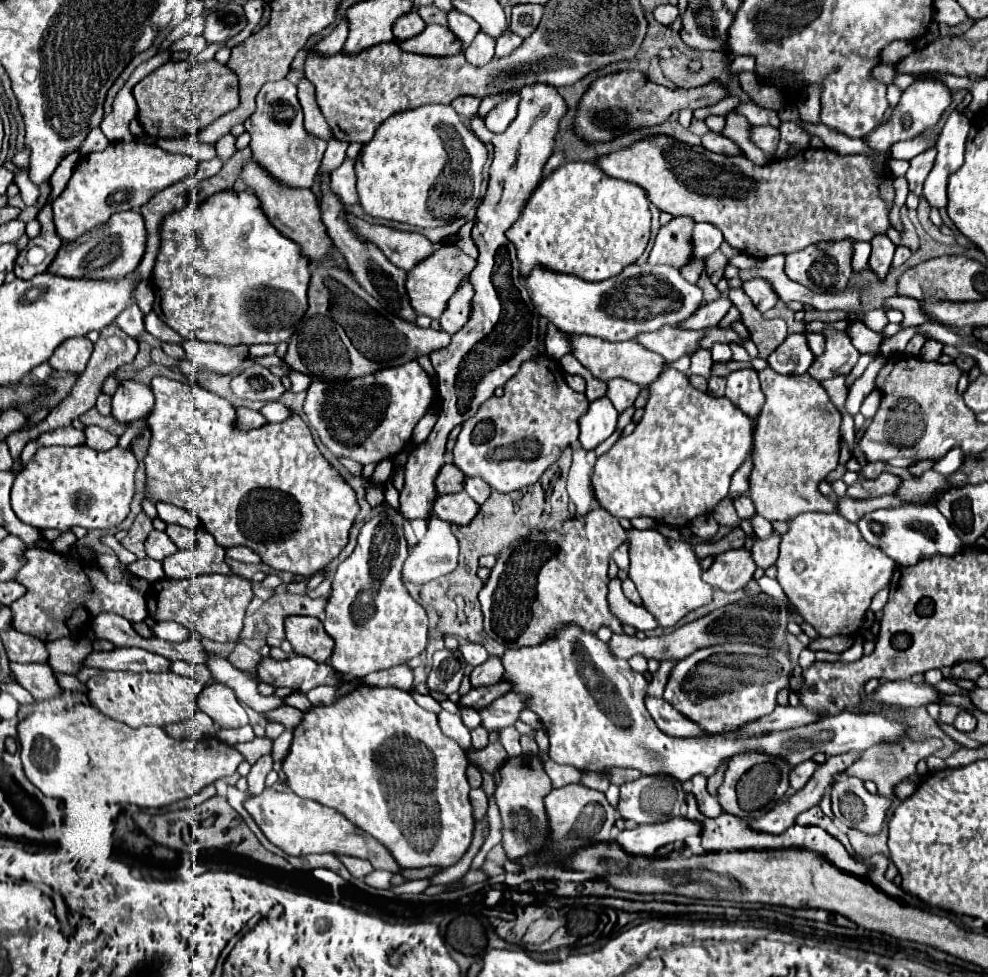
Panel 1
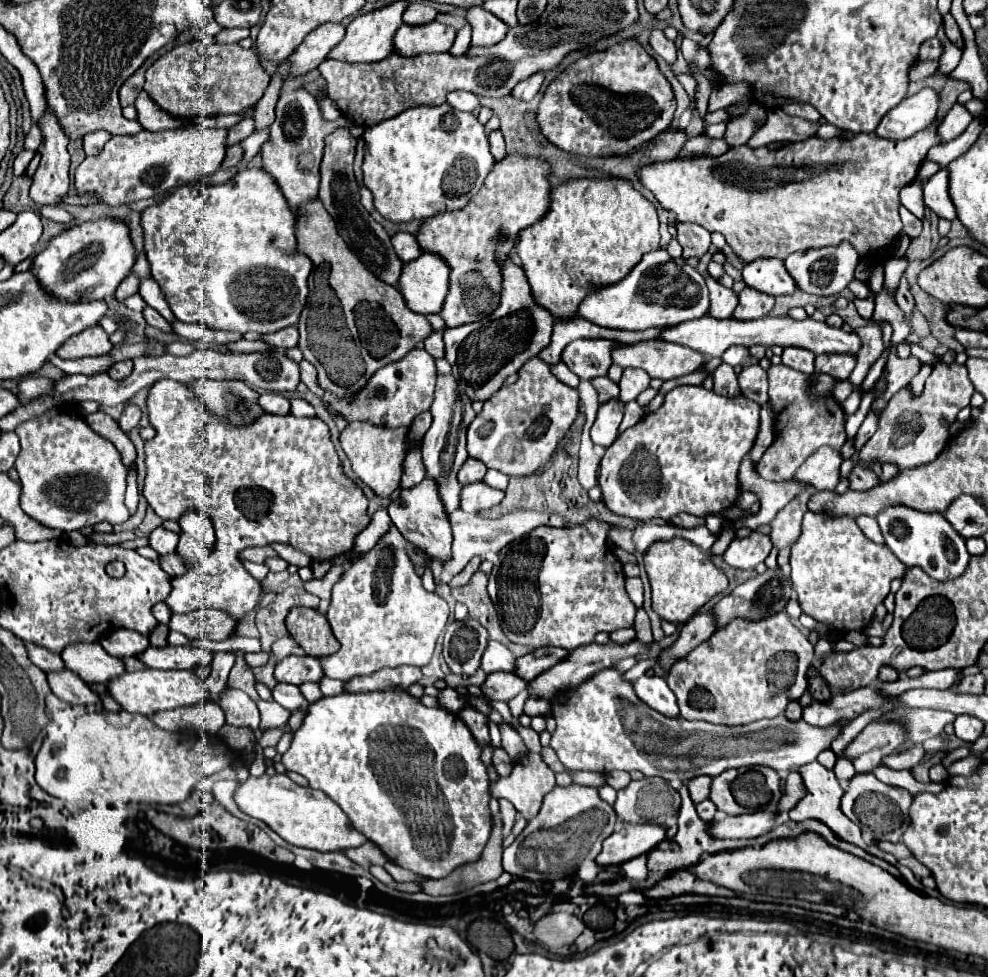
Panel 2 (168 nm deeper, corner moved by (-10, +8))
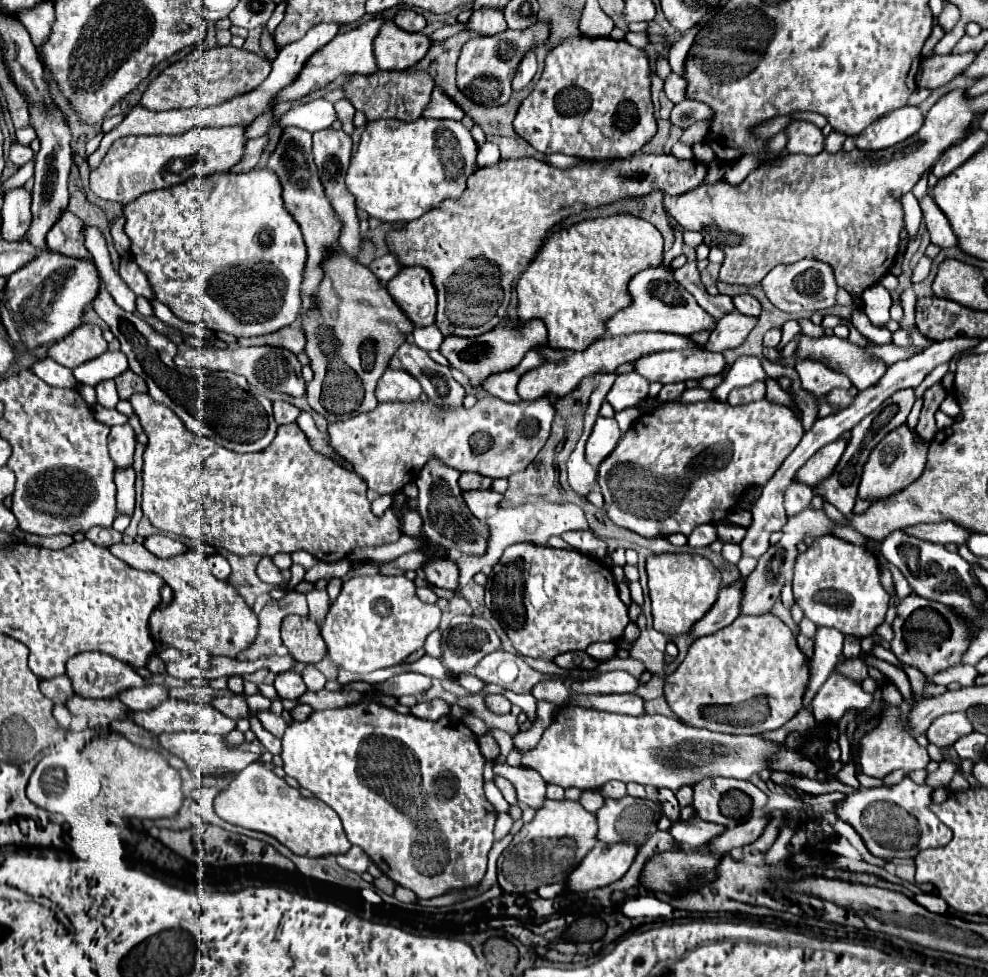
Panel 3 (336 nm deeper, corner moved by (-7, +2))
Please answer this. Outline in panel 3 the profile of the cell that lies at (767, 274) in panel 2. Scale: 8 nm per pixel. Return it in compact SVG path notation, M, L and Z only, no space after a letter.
M737 295L737 297L733 297L733 305L735 305L735 309L741 315L751 315L751 317L757 317L759 309L761 309L759 301L755 297L751 297L751 295Z

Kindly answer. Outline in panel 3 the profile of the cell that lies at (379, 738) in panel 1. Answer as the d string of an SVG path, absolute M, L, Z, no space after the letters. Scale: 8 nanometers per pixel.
M363 701L357 705L349 705L343 709L325 709L325 711L313 711L303 723L291 723L283 735L283 769L289 777L295 777L299 785L307 791L311 791L317 799L325 801L343 821L343 829L347 833L347 839L353 845L359 845L371 859L373 863L397 885L411 889L419 899L433 899L437 895L445 895L451 889L467 889L475 887L485 871L487 871L487 853L493 845L493 827L497 813L493 805L485 799L483 793L483 767L485 767L485 757L479 751L477 745L477 735L467 729L461 721L443 717L439 721L427 721L427 719L417 719L413 715L401 715L395 713L389 707L383 707L373 701Z

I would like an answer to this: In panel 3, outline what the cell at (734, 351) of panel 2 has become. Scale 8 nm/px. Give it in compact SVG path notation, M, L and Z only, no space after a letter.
M741 357L741 359L737 359L735 365L731 365L725 381L717 389L713 389L711 393L713 393L713 399L725 401L733 387L751 385L755 381L765 381L765 379L767 379L767 375L765 375L757 357Z

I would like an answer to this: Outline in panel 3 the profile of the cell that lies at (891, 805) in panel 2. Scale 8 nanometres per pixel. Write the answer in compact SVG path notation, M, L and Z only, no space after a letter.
M906 776L893 787L859 787L855 793L845 797L843 805L837 807L837 813L857 829L875 857L881 857L885 861L891 861L895 857L913 859L923 849L947 845L953 837L947 825L943 825L929 809L931 793L933 789L929 785L917 785Z

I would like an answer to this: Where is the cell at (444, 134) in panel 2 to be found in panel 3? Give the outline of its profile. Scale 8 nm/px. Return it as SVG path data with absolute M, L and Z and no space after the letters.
M415 119L411 123L405 121L369 121L361 143L351 157L351 165L347 169L345 185L355 197L357 209L365 211L369 217L379 221L413 221L435 209L443 199L459 197L463 193L467 177L477 169L477 145L469 133L461 125L461 121L435 121L435 119Z

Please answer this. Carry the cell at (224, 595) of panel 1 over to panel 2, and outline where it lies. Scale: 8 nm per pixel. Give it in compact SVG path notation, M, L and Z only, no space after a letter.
M160 379L156 381L152 387L150 387L150 393L148 393L148 401L146 401L146 407L148 407L148 415L150 415L150 423L152 427L156 429L156 437L146 441L146 485L144 485L144 497L148 501L148 505L156 511L156 515L160 515L162 519L180 519L180 515L190 509L190 507L196 507L200 509L204 515L208 515L214 523L214 529L216 529L216 547L214 547L214 553L212 557L206 561L206 563L200 563L192 569L188 569L184 575L180 577L172 577L172 591L170 595L166 597L166 605L170 607L172 613L188 613L188 611L196 611L196 609L204 609L204 607L212 607L212 609L218 609L218 611L226 611L236 623L240 623L244 619L246 613L254 611L254 607L258 605L258 599L260 599L260 593L262 593L262 585L242 567L240 559L238 559L238 553L246 547L264 547L272 545L272 543L282 543L282 545L290 545L302 553L306 553L312 561L330 561L334 557L338 557L340 553L346 553L352 549L352 543L354 543L354 537L370 523L370 517L366 515L366 507L368 507L368 499L366 495L362 493L362 489L344 475L344 469L342 469L342 463L338 459L338 453L330 441L330 433L328 433L328 425L318 419L318 417L306 417L306 419L300 419L300 417L294 417L294 415L260 415L258 419L254 419L252 423L248 425L230 425L228 421L224 421L222 417L218 419L218 415L208 415L202 411L200 407L200 401L196 399L196 393L184 383L178 383L178 381L172 381L172 379Z

